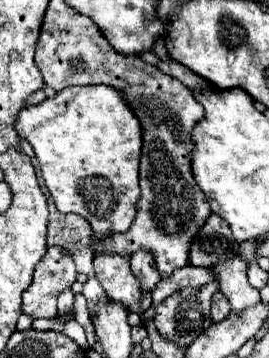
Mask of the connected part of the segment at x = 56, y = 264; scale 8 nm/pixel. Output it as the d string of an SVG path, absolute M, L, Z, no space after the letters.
M49 248L35 268L31 288L23 294L23 314L33 318L53 318L57 314L57 296L73 282L73 258L63 248Z

